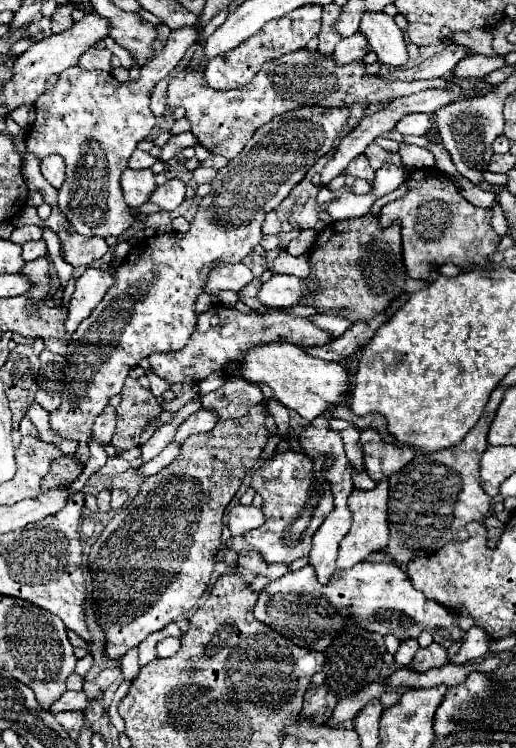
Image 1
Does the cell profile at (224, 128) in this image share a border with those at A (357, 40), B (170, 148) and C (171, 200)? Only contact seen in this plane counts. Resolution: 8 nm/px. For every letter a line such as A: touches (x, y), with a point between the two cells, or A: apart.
A: touches (346, 63)
B: touches (194, 135)
C: apart

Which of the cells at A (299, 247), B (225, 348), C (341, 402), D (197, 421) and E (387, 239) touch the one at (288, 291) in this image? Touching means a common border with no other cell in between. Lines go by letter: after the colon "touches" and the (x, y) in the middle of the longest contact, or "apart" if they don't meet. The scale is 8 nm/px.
A: apart
B: touches (276, 307)
C: apart
D: apart
E: touches (311, 292)

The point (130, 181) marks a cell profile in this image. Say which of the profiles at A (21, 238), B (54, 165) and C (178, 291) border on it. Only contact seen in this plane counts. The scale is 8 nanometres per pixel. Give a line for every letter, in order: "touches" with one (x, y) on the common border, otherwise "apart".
A: apart
B: apart
C: apart

